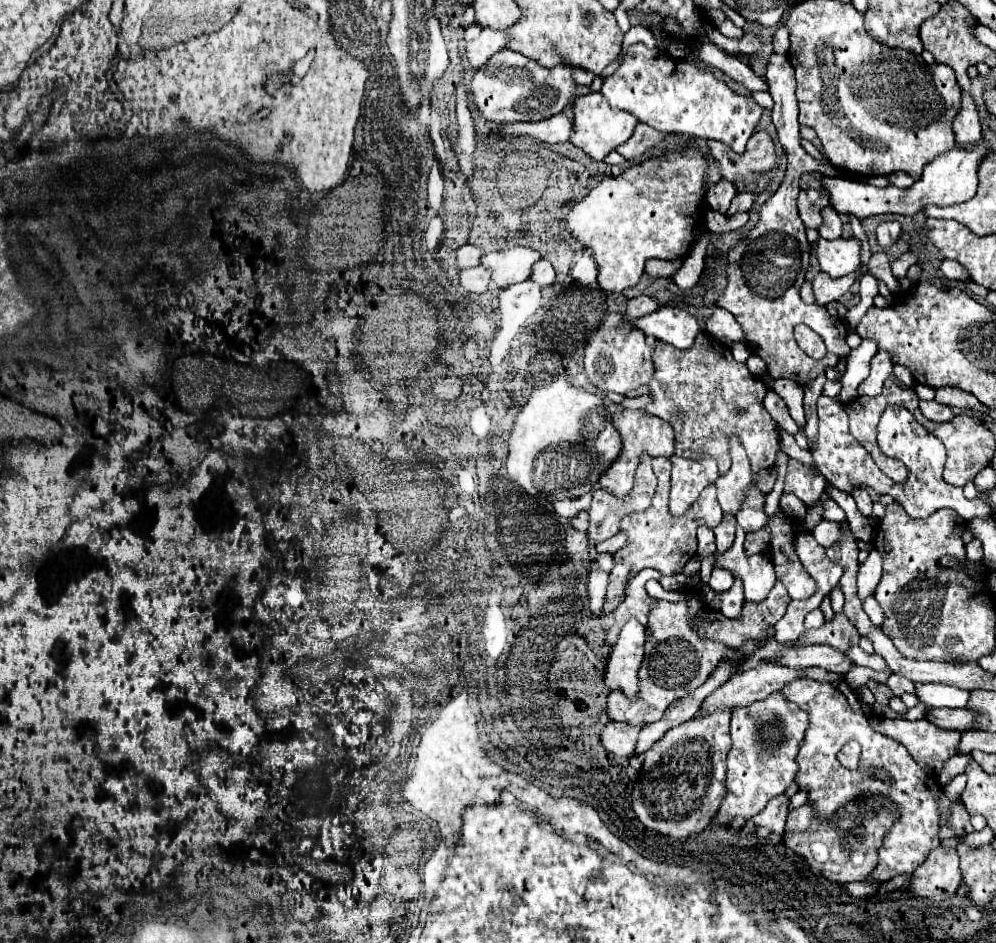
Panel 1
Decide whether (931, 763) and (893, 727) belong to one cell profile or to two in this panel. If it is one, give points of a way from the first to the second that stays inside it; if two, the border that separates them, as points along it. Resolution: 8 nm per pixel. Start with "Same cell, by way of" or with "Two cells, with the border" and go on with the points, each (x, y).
Same cell, by way of (920, 758), (914, 751)

